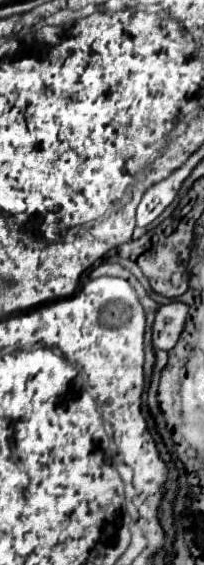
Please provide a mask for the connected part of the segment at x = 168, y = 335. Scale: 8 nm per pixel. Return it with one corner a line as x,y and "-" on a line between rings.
171,302
161,306
153,324
153,348
171,350
177,344
177,338
187,320
187,306
181,302

